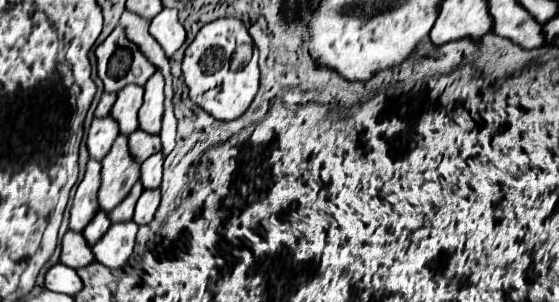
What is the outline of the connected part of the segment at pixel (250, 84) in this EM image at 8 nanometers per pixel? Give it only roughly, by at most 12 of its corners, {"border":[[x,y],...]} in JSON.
{"border":[[238,18],[202,26],[184,52],[190,100],[236,120],[258,92],[258,50]]}

